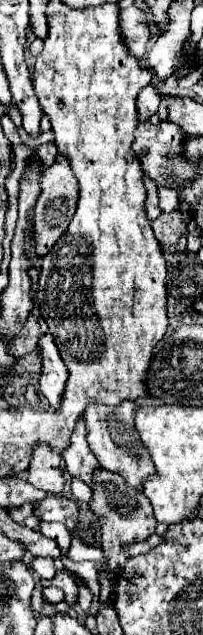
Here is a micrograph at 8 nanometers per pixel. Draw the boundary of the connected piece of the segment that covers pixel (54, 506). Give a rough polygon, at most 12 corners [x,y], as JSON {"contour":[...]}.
{"contour":[[49,495],[35,505],[41,521],[61,521],[69,529],[79,509],[73,499]]}

